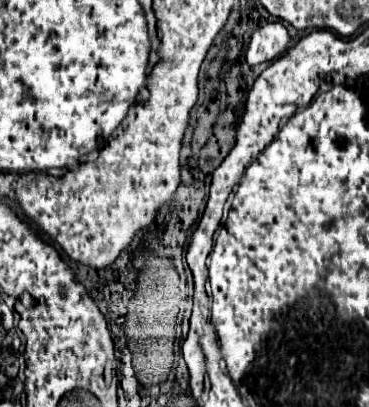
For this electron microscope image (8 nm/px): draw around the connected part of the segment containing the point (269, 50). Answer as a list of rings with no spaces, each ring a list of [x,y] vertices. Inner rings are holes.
[[[280,22],[264,24],[252,34],[250,46],[246,50],[246,62],[256,66],[280,58],[288,50],[290,39],[287,29]]]

